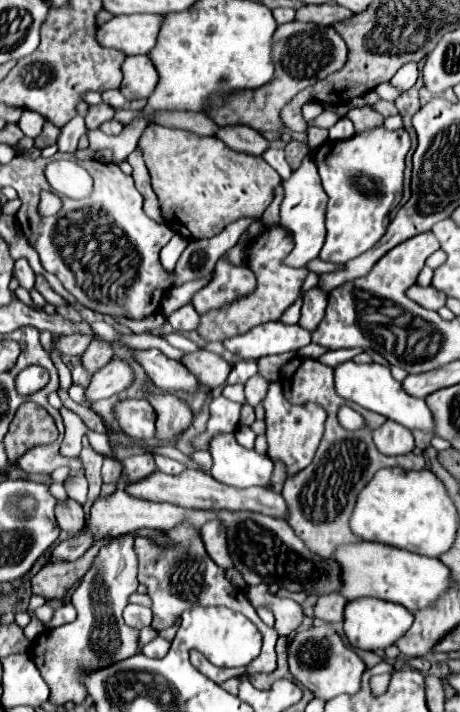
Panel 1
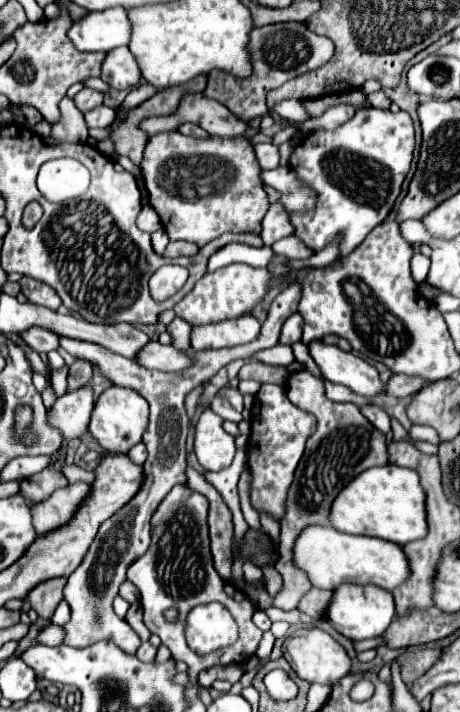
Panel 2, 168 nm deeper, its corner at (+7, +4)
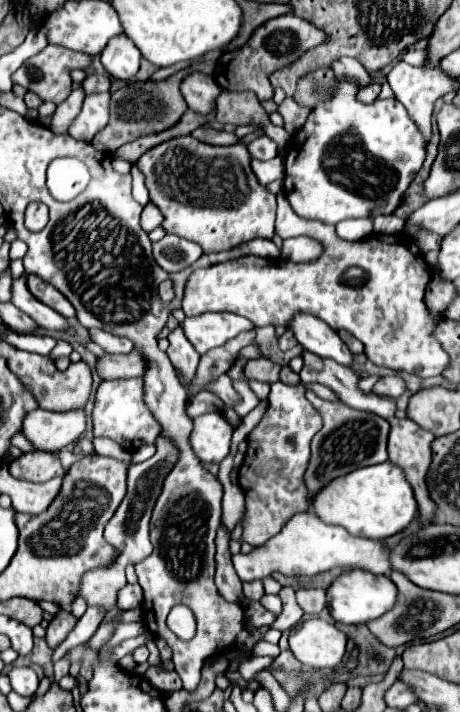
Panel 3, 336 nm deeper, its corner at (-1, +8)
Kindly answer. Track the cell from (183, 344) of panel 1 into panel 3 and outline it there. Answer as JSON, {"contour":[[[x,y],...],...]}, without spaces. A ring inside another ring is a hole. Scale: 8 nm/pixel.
{"contour":[[[303,352],[303,360],[305,364],[299,372],[301,382],[319,382],[329,386],[333,392],[339,394],[341,402],[351,408],[377,414],[381,418],[395,416],[395,404],[389,398],[375,396],[373,392],[365,394],[357,388],[359,378],[353,374],[351,368],[343,368],[339,362],[315,356],[311,352]]]}

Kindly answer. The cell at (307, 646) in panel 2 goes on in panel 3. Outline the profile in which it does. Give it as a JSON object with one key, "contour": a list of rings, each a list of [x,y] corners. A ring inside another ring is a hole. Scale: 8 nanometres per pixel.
{"contour":[[[309,618],[291,628],[289,648],[309,668],[335,668],[345,658],[347,636],[321,618]]]}

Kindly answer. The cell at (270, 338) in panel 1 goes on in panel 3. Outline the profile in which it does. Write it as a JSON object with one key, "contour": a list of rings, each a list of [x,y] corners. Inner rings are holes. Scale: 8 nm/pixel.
{"contour":[[[209,312],[205,316],[191,316],[181,322],[181,328],[191,340],[193,348],[199,354],[205,354],[211,348],[223,346],[227,340],[235,338],[243,330],[251,330],[253,324],[237,314],[219,314]]]}

